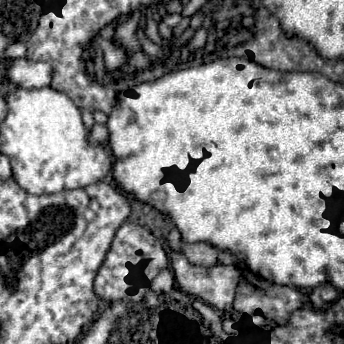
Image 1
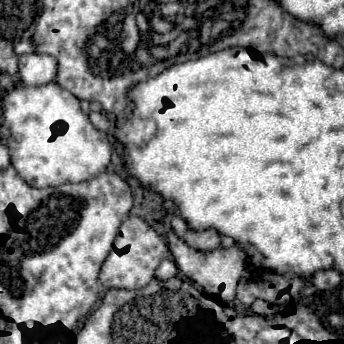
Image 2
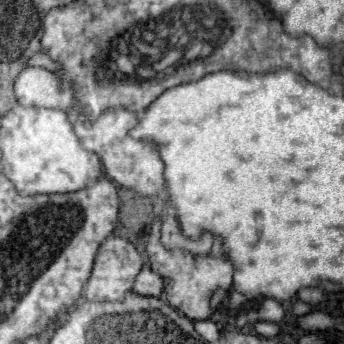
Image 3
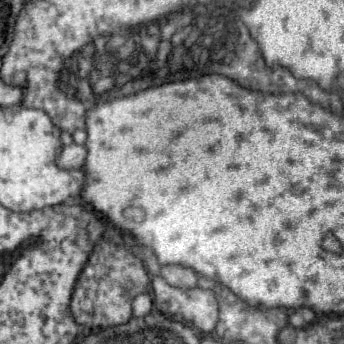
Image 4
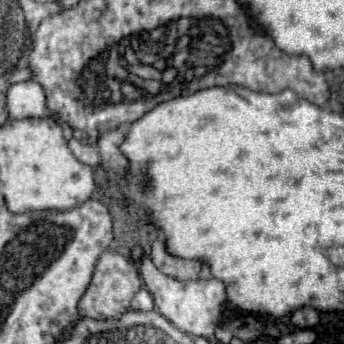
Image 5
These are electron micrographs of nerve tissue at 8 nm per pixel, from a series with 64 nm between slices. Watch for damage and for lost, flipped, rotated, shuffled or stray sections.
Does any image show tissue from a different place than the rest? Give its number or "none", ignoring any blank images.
none

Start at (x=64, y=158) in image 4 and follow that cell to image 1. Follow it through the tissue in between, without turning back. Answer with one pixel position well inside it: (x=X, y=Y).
(x=99, y=135)

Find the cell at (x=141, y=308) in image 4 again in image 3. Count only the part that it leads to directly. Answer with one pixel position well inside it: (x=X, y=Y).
(x=149, y=284)

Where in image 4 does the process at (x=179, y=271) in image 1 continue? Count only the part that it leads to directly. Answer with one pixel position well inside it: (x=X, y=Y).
(x=199, y=307)

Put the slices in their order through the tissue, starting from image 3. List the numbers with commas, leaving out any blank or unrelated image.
3, 5, 2, 1, 4

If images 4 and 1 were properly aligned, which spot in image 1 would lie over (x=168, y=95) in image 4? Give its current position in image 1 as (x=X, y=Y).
(x=186, y=78)

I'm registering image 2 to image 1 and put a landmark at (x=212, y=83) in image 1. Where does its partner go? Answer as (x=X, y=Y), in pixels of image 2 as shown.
(x=207, y=75)

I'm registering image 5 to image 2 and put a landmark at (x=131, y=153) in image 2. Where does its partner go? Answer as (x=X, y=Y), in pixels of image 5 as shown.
(x=111, y=188)

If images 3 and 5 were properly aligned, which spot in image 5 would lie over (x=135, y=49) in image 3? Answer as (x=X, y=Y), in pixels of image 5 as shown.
(x=132, y=62)

